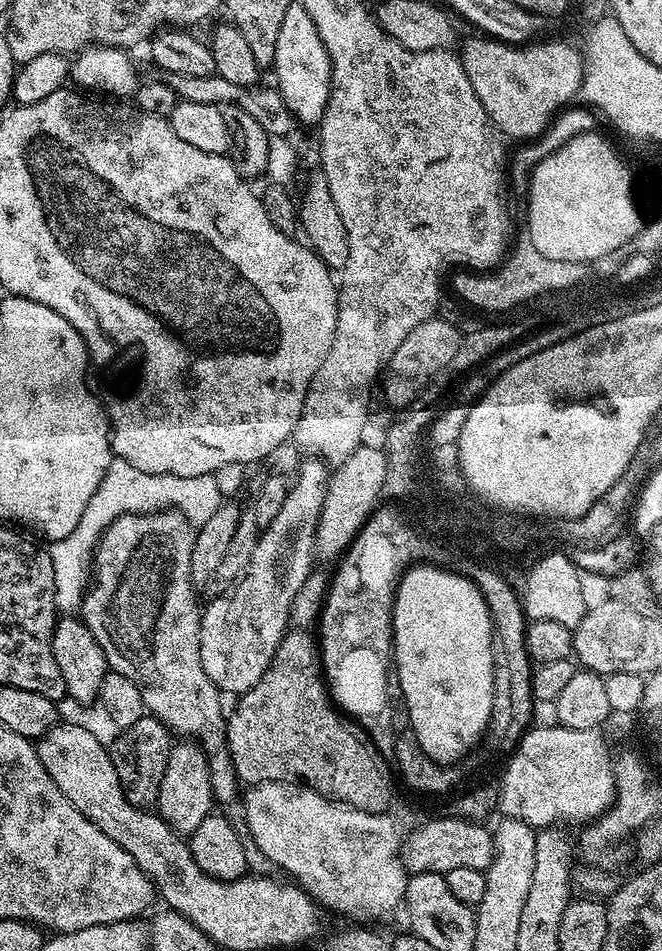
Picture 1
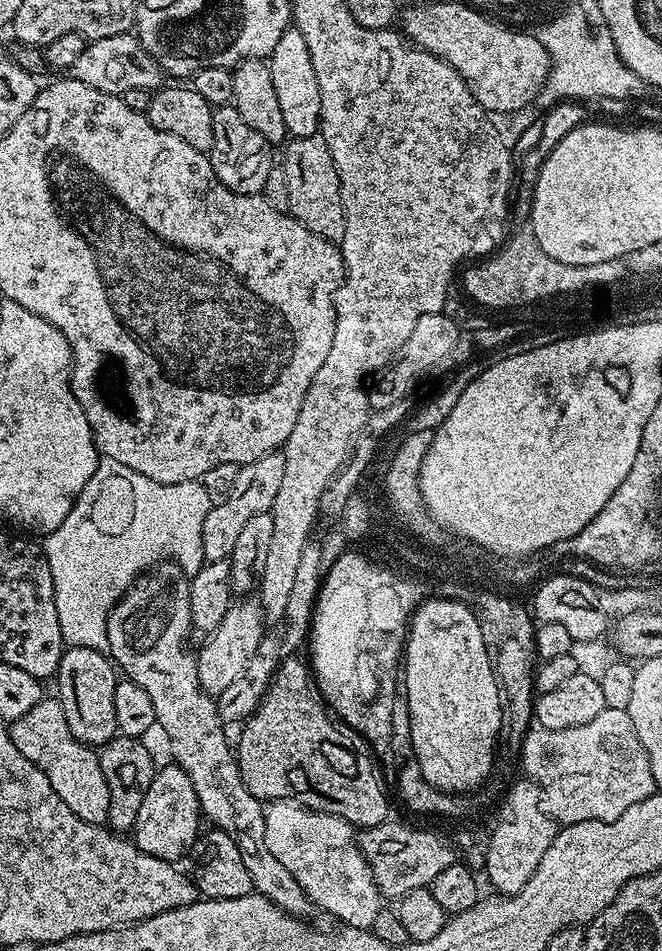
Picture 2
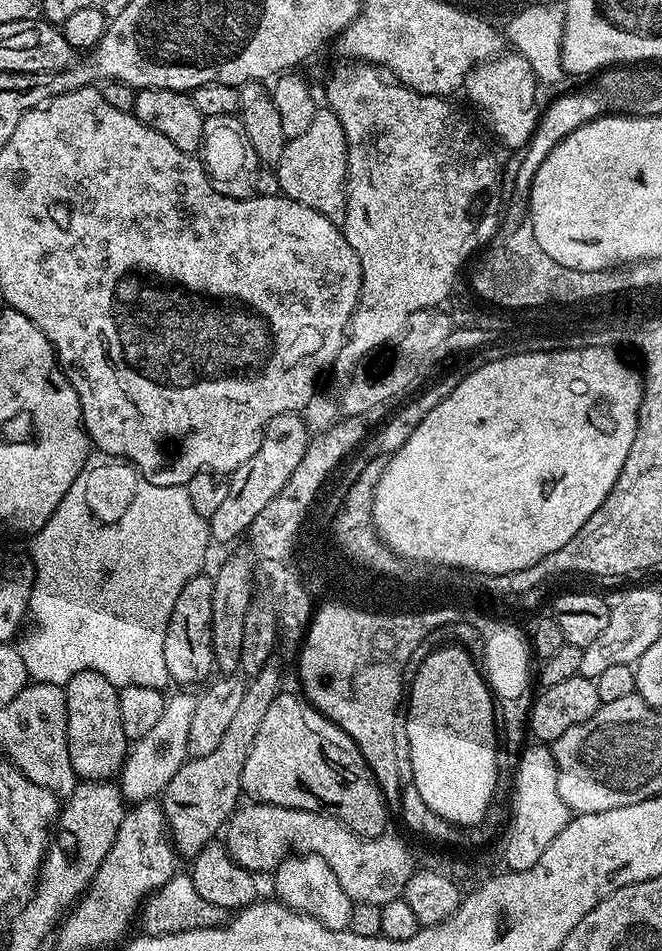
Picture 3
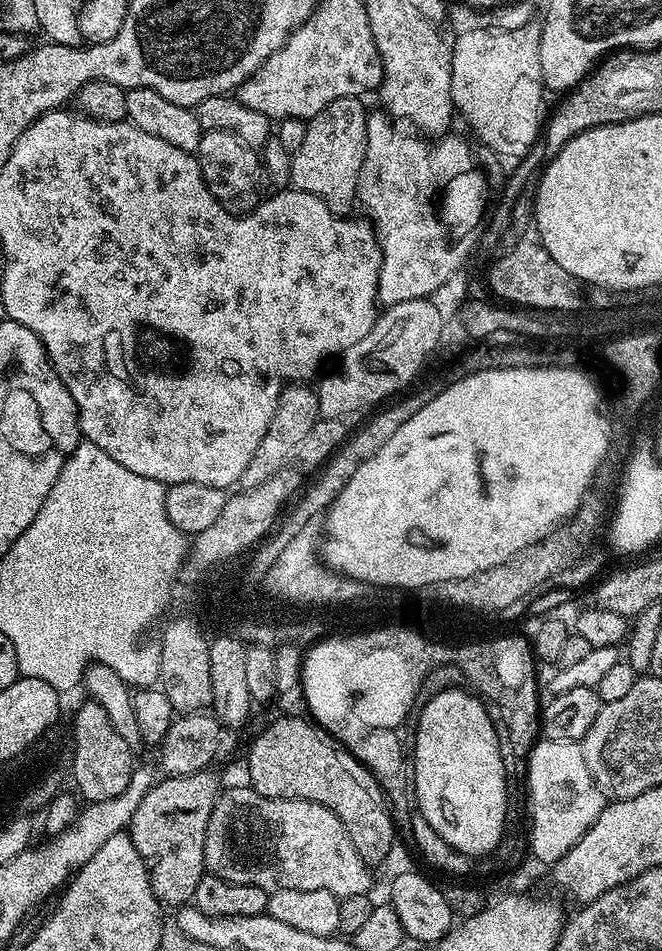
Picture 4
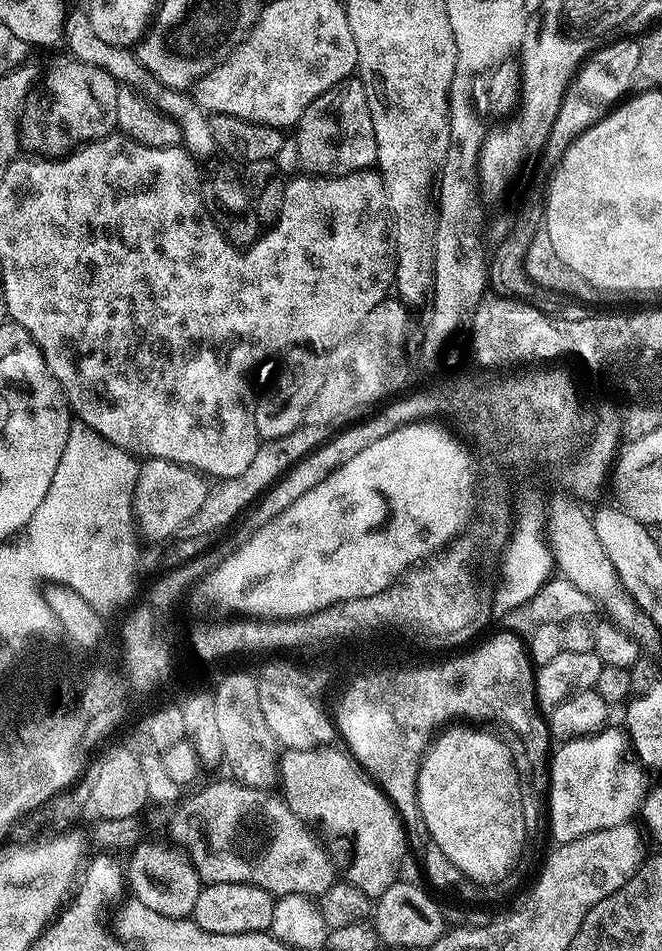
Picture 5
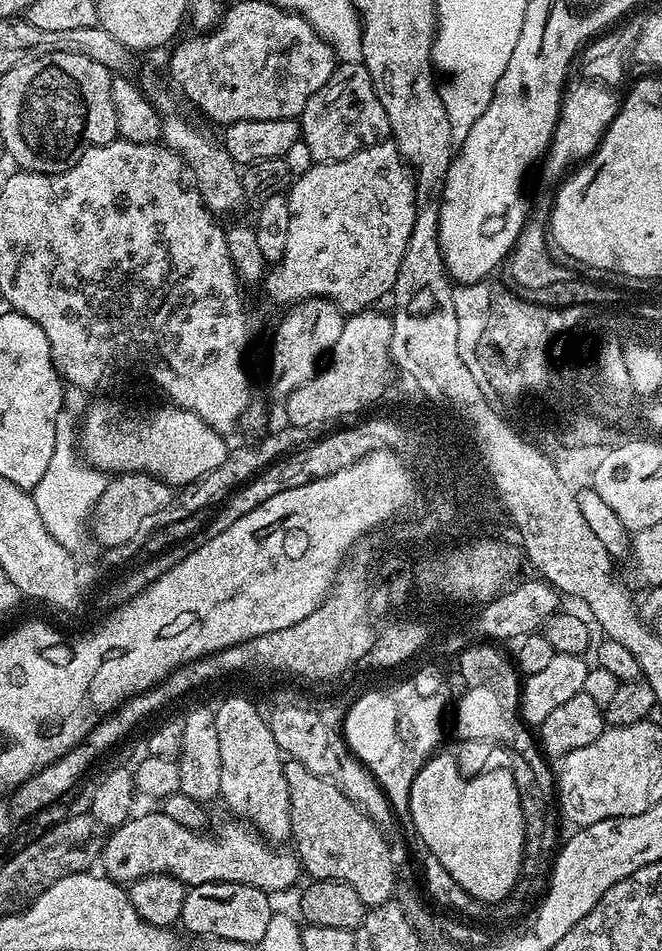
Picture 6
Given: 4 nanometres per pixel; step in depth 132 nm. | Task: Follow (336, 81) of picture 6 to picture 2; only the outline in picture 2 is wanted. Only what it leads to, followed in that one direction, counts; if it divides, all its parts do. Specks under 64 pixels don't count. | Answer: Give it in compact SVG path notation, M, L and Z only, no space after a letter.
M298 136L289 139L283 145L284 151L284 192L288 195L286 211L294 217L306 230L318 234L318 238L326 238L339 242L346 234L346 214L340 197L338 170L334 166L334 158L330 158L330 146L326 146L324 137Z

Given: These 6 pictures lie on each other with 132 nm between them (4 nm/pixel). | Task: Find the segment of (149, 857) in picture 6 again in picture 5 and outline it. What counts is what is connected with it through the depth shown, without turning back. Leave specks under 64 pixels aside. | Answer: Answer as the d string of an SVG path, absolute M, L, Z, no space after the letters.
M231 778L216 780L213 784L208 784L205 788L198 789L188 801L185 799L183 803L175 809L177 812L168 820L168 832L173 836L169 837L188 855L189 862L194 866L194 870L199 874L204 884L249 884L250 886L258 886L262 890L266 890L274 898L279 898L286 894L302 894L303 896L318 898L323 892L330 890L332 884L337 883L338 876L336 876L336 868L332 865L331 860L333 857L330 855L329 849L322 843L321 837L317 835L313 829L309 828L308 825L300 821L300 819L288 809L287 804L284 803L279 795L271 796L272 794L271 791L263 788L251 788Z

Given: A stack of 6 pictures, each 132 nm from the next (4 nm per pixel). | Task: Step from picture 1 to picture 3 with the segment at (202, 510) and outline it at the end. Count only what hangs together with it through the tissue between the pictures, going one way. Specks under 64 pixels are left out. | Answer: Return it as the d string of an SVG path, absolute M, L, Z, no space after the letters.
M99 450L93 451L89 455L88 461L84 463L84 468L78 474L78 478L74 478L74 486L70 486L70 490L66 490L66 498L62 498L62 502L58 502L58 510L54 510L54 514L50 514L46 526L42 526L40 531L31 537L31 540L30 559L36 566L36 581L30 594L28 616L30 617L30 624L32 620L33 628L29 632L27 629L18 640L22 662L26 662L29 677L37 684L63 686L70 682L70 678L74 678L74 674L97 672L102 674L102 678L106 678L106 682L110 682L118 690L126 686L150 686L161 690L167 689L170 681L166 670L166 654L164 653L166 626L170 622L174 602L178 602L178 594L182 594L182 586L186 586L186 582L190 582L190 578L201 575L203 568L200 567L203 566L204 559L208 556L208 544L210 545L208 520L200 517L198 512L194 510L191 494L187 487L182 484L178 486L155 486L154 482L147 480L128 461Z

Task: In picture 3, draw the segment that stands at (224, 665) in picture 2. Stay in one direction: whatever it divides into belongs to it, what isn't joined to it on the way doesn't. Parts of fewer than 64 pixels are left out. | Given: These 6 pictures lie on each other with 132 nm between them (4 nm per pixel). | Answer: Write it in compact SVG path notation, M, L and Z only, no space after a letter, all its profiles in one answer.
M176 690L173 696L169 695L164 702L162 719L142 739L129 747L128 757L118 773L120 792L125 801L140 804L144 800L157 799L170 782L170 778L174 778L174 774L178 774L185 760L189 759L188 731L197 697L188 692L191 691Z

